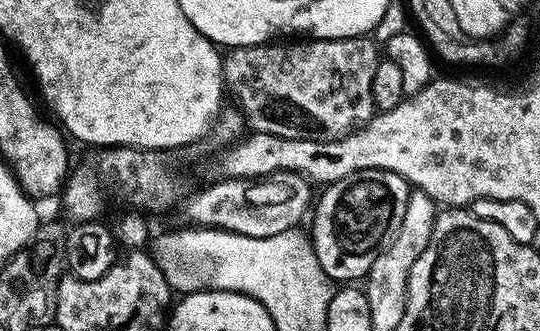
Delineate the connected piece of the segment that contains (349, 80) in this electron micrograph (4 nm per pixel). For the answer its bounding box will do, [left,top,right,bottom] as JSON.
[223,35,379,140]

